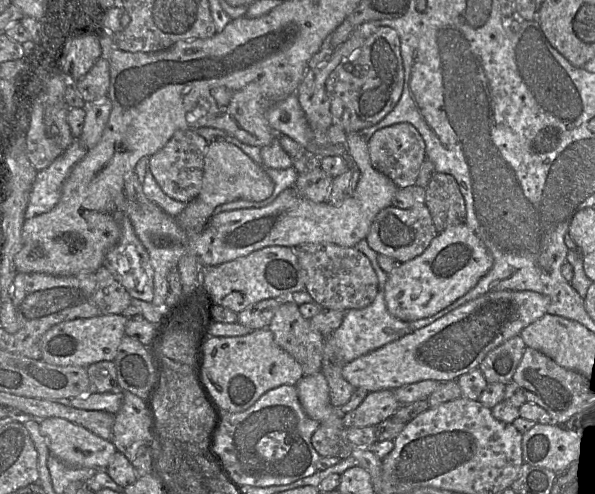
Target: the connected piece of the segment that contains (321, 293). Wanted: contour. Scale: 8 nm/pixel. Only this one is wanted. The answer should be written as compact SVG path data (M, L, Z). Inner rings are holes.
M309 243L292 248L305 272L305 289L323 308L348 311L373 302L378 291L377 276L369 259L355 247Z

